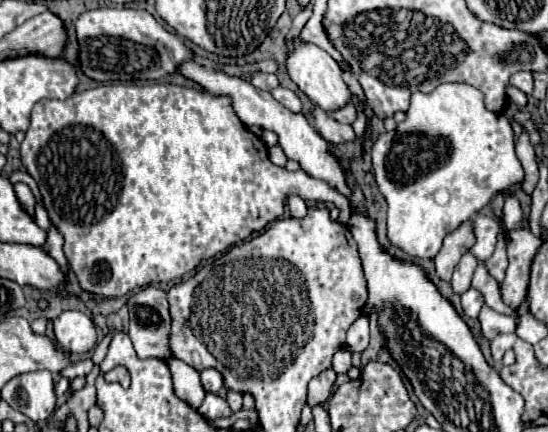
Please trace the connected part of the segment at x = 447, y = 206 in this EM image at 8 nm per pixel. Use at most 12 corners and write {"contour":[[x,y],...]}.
{"contour":[[481,91],[415,93],[373,143],[387,237],[433,259],[525,179]]}

